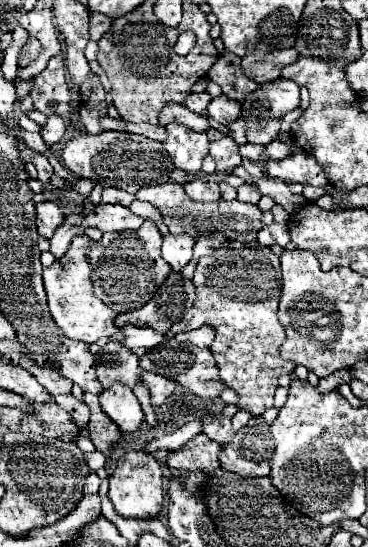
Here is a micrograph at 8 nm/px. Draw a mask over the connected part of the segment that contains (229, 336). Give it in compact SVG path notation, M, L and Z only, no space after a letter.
M229 244L223 248L217 248L211 256L203 256L195 266L195 302L193 308L183 316L181 322L177 322L171 332L187 332L201 326L209 326L215 330L215 340L209 346L213 352L215 364L219 368L219 380L237 392L239 402L237 406L243 410L249 410L253 416L263 414L267 408L273 406L275 388L279 386L279 376L291 374L295 370L295 364L289 360L283 360L279 356L279 344L283 342L283 326L277 320L277 306L281 296L281 266L279 256L271 252L267 246L247 246L247 244Z

